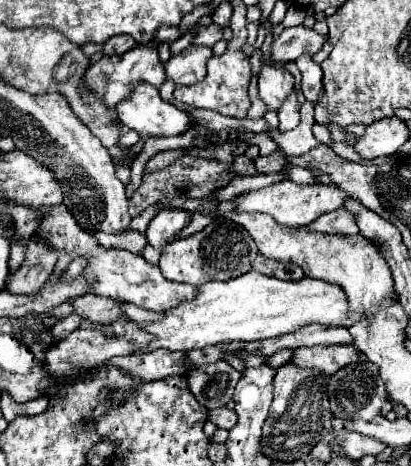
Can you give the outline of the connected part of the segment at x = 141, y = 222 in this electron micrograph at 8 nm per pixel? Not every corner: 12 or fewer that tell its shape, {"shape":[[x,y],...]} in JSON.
{"shape":[[162,205],[148,207],[136,217],[136,223],[128,225],[128,231],[138,231],[144,235],[148,223],[162,209]]}

